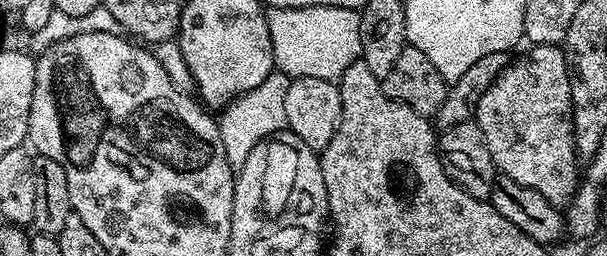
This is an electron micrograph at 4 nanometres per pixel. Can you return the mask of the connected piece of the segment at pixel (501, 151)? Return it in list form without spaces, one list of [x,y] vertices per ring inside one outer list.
[[[532,45],[527,49],[529,51],[525,55],[517,59],[515,56],[494,81],[494,85],[490,85],[490,89],[480,95],[474,121],[478,129],[482,129],[482,137],[486,137],[486,149],[490,149],[490,157],[503,178],[518,181],[518,185],[526,185],[526,189],[542,193],[546,201],[563,208],[572,200],[578,182],[578,156],[572,120],[572,78],[568,76],[568,63],[559,46]]]

